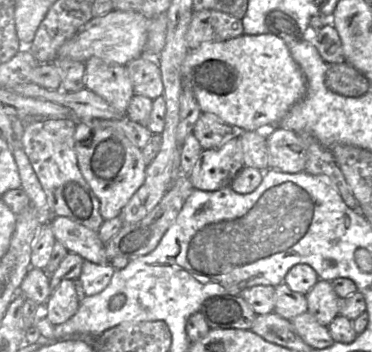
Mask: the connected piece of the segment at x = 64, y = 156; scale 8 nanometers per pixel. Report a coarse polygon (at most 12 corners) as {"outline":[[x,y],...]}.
{"outline":[[74,118],[26,123],[22,149],[53,214],[98,232]]}

